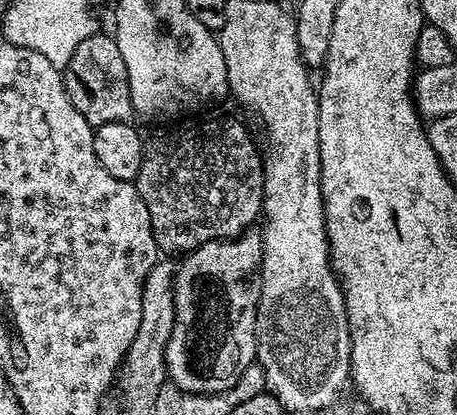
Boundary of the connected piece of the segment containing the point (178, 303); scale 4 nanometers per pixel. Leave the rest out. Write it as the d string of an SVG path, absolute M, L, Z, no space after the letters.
M246 231L240 237L227 241L208 241L203 243L192 253L184 258L182 265L178 264L173 278L173 298L175 299L175 327L171 327L171 339L167 339L167 351L165 352L165 372L168 380L175 387L179 387L188 393L222 393L231 387L257 360L257 308L261 298L261 239L260 232Z

